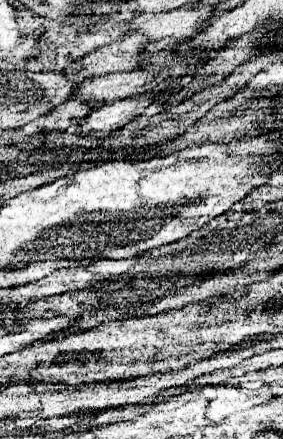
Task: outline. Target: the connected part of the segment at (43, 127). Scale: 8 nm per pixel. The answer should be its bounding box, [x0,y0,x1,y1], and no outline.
[38,100,92,132]

